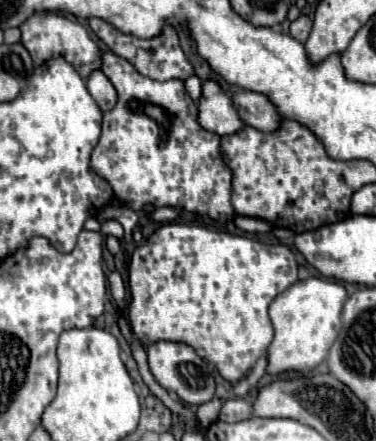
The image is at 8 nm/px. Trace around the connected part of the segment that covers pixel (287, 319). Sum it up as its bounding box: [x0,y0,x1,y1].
[267,278,347,374]

